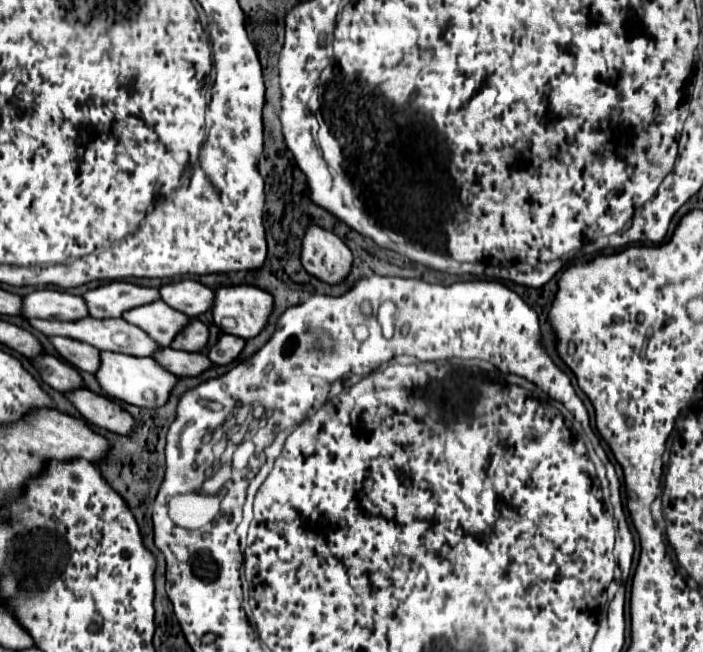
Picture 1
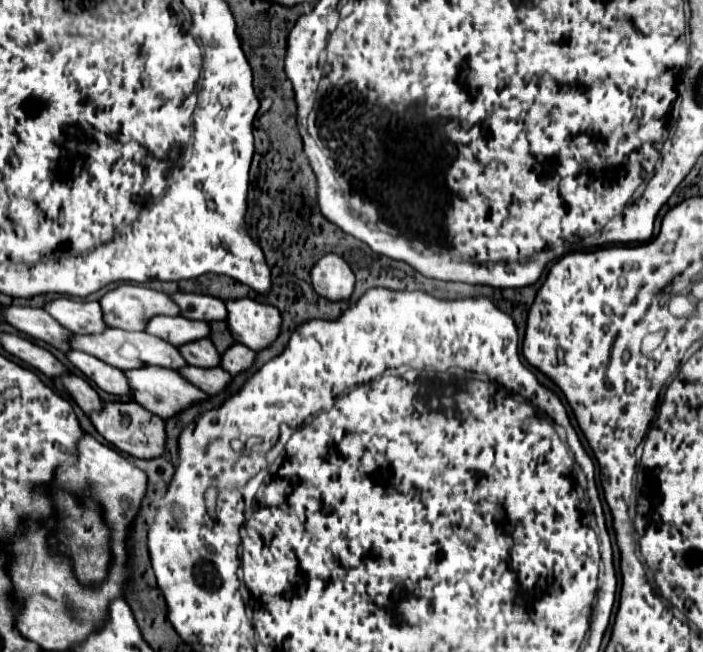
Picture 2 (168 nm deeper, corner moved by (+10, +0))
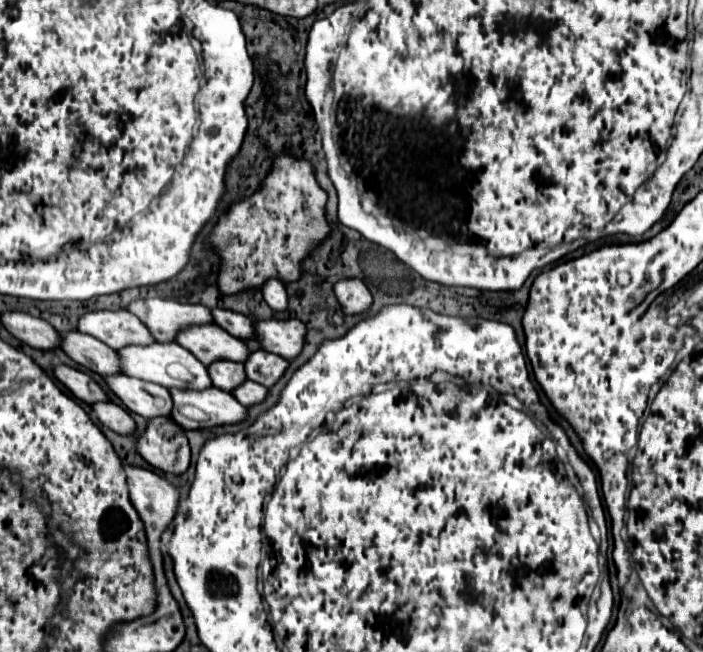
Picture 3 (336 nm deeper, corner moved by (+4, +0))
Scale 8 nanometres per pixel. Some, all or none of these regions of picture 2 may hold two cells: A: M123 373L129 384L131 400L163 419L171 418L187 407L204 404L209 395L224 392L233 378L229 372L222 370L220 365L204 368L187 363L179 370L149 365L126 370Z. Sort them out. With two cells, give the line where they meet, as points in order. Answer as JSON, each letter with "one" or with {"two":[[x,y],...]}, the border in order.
{"A":{"two":[[176,371],[192,384],[207,396]]}}

